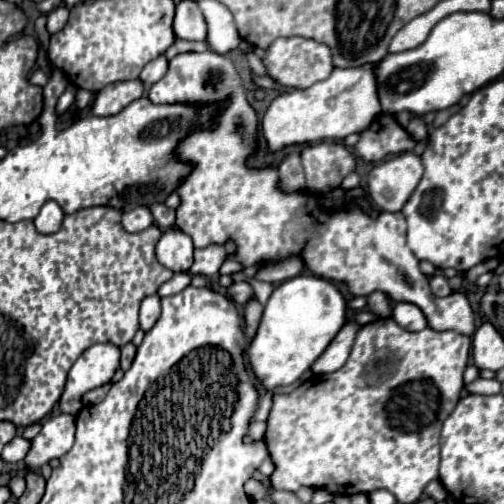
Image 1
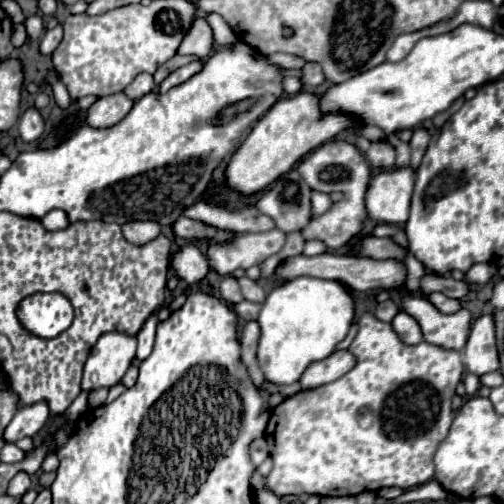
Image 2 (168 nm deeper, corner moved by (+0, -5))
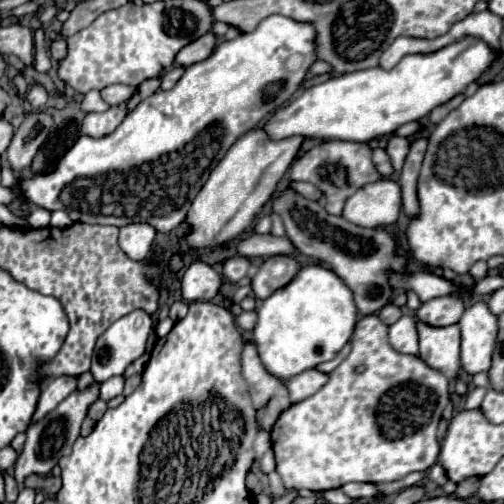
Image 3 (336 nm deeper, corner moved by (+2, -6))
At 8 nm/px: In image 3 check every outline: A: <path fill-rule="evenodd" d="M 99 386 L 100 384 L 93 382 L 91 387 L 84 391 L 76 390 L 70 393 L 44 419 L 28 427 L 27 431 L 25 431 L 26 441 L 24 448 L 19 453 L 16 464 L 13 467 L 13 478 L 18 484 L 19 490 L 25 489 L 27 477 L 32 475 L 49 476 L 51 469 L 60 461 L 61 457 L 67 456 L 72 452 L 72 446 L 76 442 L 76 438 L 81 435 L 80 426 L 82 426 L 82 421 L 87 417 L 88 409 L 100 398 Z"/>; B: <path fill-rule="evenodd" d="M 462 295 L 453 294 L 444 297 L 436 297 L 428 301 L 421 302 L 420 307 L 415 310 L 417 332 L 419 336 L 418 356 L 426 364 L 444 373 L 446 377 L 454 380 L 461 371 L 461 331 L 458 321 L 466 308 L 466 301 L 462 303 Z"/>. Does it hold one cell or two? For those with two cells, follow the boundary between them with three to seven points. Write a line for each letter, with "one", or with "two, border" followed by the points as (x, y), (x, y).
A: one
B: two, border (417, 319), (420, 318), (433, 326), (457, 323)

